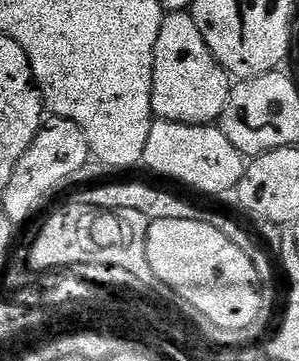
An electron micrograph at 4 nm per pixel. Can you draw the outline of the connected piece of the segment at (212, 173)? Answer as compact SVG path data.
M157 119L147 133L147 149L143 149L144 166L149 166L157 175L165 179L174 179L177 183L186 183L205 195L225 195L236 192L239 181L247 166L246 156L241 154L231 141L222 133L220 126L200 123L172 123L166 119Z

